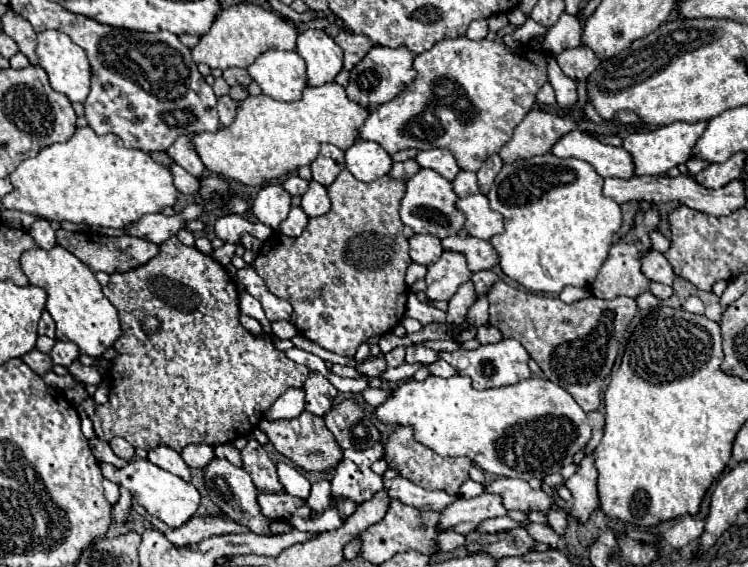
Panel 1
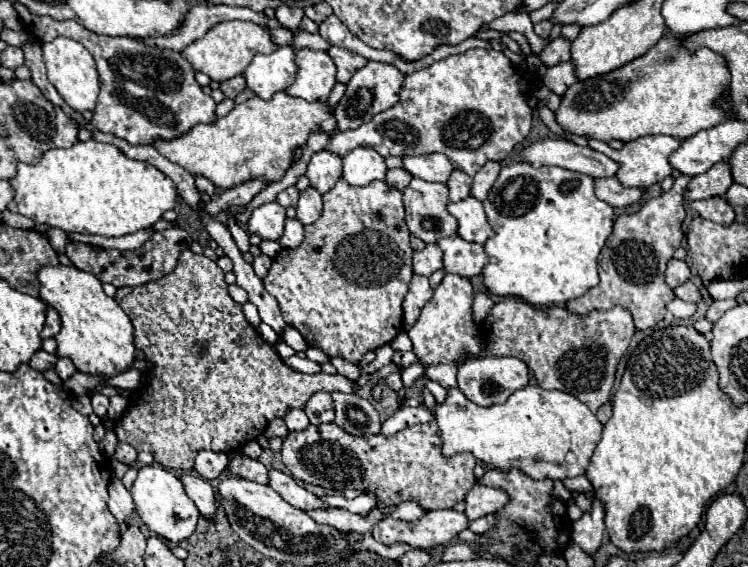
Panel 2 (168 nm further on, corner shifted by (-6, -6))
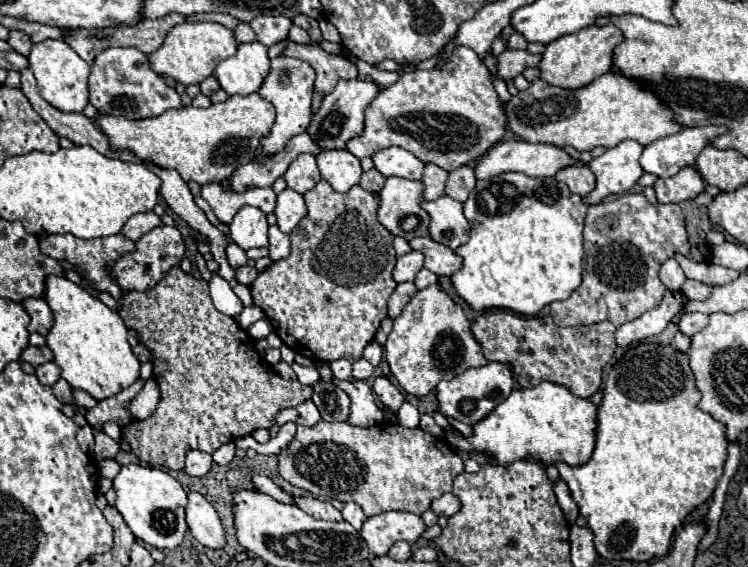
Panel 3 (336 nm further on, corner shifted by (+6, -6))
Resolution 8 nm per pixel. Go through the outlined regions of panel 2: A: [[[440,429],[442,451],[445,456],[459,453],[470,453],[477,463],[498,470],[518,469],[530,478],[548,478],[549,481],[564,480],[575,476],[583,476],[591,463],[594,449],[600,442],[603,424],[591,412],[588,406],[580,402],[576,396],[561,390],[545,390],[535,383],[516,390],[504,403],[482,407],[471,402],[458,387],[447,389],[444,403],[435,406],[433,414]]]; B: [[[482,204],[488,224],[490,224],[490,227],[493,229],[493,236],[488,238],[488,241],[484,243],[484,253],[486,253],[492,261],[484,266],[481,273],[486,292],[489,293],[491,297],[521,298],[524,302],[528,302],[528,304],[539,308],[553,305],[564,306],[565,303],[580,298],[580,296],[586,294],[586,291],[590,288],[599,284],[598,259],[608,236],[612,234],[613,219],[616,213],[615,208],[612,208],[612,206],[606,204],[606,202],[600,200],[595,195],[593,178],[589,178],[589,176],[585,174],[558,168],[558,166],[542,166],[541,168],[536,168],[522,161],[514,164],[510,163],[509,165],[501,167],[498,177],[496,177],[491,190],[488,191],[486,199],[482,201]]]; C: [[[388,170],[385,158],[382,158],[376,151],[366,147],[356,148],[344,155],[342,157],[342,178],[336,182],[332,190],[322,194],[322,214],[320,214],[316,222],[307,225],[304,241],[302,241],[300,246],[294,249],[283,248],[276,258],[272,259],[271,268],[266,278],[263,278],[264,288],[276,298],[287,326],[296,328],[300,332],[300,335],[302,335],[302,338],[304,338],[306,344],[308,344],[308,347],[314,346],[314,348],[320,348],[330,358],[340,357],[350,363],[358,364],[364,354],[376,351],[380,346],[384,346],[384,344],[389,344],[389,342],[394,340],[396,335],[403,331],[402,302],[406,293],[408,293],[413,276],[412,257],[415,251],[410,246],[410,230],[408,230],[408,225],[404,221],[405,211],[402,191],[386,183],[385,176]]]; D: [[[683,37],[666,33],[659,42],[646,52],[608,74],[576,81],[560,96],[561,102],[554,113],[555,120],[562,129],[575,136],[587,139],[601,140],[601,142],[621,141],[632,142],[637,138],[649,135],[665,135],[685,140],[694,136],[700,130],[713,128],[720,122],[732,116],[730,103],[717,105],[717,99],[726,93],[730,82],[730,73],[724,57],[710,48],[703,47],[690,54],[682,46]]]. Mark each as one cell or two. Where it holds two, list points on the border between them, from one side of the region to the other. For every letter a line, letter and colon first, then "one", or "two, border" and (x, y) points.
A: one
B: one
C: two, border (342, 179), (356, 186), (366, 185), (376, 179), (384, 181)
D: one

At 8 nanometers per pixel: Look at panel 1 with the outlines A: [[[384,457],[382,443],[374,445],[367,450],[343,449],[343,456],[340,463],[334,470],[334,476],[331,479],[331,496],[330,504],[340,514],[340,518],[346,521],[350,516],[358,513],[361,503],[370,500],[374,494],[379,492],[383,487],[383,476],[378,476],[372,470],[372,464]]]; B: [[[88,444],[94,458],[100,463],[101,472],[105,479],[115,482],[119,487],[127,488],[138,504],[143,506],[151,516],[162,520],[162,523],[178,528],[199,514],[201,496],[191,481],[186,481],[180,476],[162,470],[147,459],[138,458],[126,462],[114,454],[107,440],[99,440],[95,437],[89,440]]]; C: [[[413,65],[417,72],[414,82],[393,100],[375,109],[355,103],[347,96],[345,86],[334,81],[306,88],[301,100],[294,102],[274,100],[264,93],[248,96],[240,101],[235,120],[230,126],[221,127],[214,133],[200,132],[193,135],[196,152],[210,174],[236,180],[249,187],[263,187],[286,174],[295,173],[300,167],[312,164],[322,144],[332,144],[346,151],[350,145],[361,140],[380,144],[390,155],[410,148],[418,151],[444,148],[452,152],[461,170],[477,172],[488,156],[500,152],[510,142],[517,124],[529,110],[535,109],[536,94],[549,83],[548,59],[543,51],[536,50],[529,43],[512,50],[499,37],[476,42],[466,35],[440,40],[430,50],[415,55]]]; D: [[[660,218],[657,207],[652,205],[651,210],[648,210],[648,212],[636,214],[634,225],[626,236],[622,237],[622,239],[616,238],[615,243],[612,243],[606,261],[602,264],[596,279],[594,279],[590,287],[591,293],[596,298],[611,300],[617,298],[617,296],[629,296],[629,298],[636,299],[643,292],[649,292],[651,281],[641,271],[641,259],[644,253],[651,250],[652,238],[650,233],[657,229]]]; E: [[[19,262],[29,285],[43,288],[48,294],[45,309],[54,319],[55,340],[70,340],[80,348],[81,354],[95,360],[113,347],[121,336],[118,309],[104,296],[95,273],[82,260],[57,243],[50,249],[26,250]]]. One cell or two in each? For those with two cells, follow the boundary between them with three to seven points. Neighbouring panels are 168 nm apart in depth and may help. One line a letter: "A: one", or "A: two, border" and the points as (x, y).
A: two, border (331, 495), (344, 495), (360, 503)
B: two, border (100, 463), (109, 462), (116, 466), (122, 466), (127, 463)
C: two, border (373, 109), (358, 130), (358, 136), (361, 139)
D: one
E: one

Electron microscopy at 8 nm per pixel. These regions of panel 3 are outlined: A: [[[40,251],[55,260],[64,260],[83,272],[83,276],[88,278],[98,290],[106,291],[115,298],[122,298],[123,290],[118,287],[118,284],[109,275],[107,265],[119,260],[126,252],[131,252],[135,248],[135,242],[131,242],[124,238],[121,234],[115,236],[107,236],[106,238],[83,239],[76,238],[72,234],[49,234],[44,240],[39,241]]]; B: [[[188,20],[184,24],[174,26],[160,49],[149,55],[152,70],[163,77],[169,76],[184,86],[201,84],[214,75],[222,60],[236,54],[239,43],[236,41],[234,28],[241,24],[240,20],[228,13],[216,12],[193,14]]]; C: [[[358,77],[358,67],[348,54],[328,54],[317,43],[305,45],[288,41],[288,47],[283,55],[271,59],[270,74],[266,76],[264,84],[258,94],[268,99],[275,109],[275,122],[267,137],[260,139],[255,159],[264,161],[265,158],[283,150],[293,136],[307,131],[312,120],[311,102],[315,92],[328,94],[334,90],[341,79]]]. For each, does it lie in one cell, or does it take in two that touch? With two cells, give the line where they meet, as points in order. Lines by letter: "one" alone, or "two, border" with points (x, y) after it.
A: one
B: two, border (189, 21), (217, 21), (233, 31)
C: two, border (283, 55), (303, 59), (313, 69), (315, 72), (313, 82), (315, 91)

